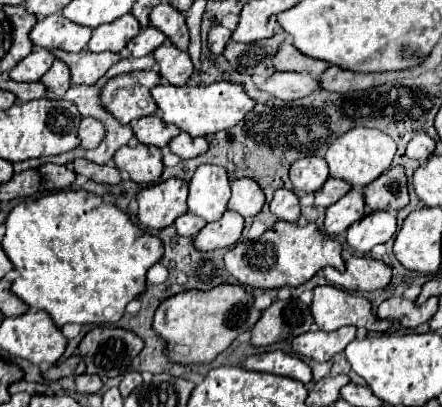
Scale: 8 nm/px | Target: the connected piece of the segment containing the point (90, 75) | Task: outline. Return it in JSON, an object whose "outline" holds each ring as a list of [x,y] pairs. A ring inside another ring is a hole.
{"outline":[[[52,50],[52,54],[66,62],[74,84],[96,84],[108,72],[110,66],[122,60],[122,56],[114,52],[92,54],[90,50],[82,50],[78,54],[72,54],[64,50]]]}

